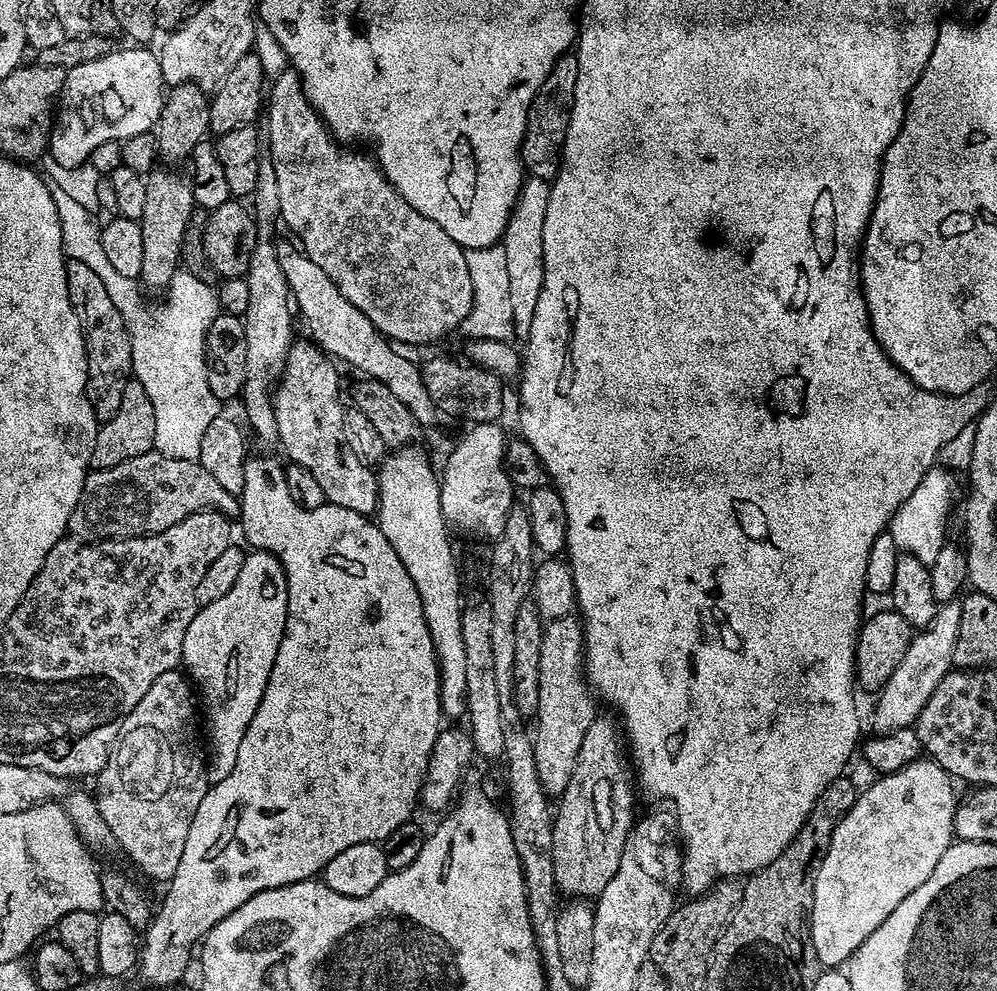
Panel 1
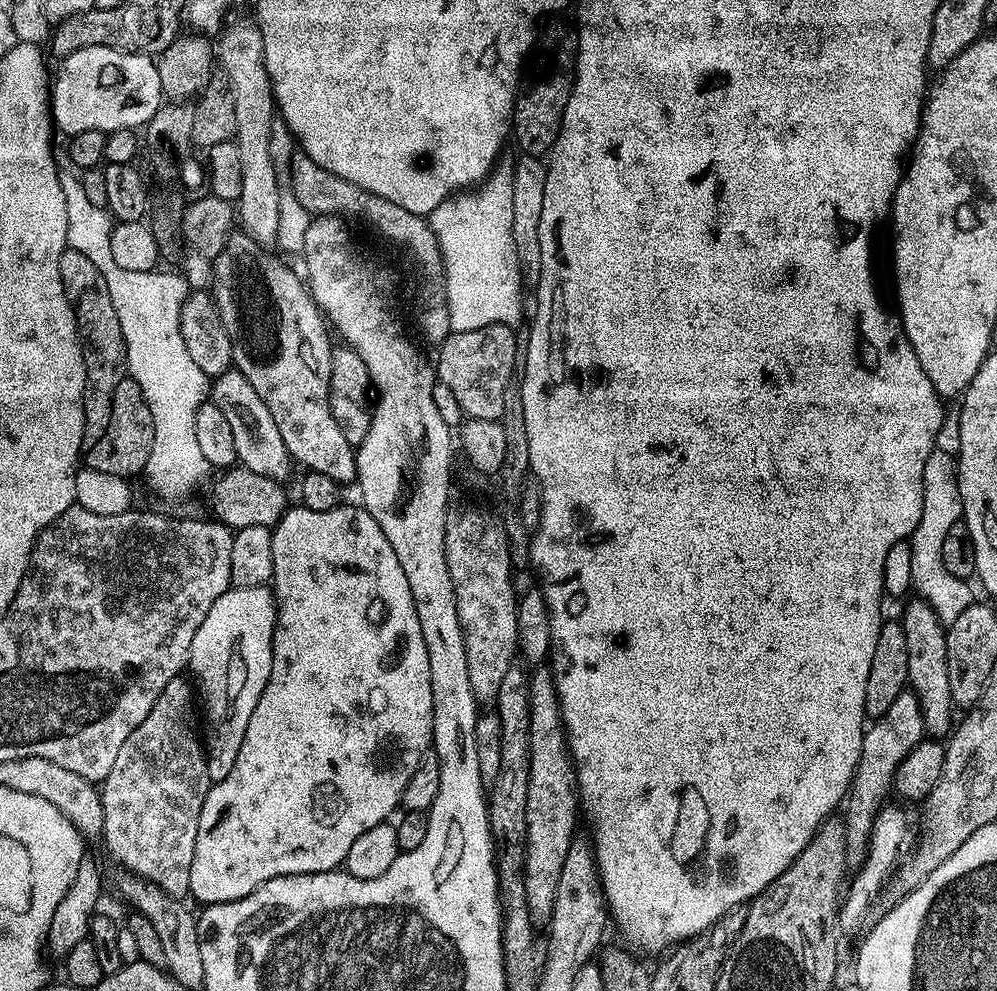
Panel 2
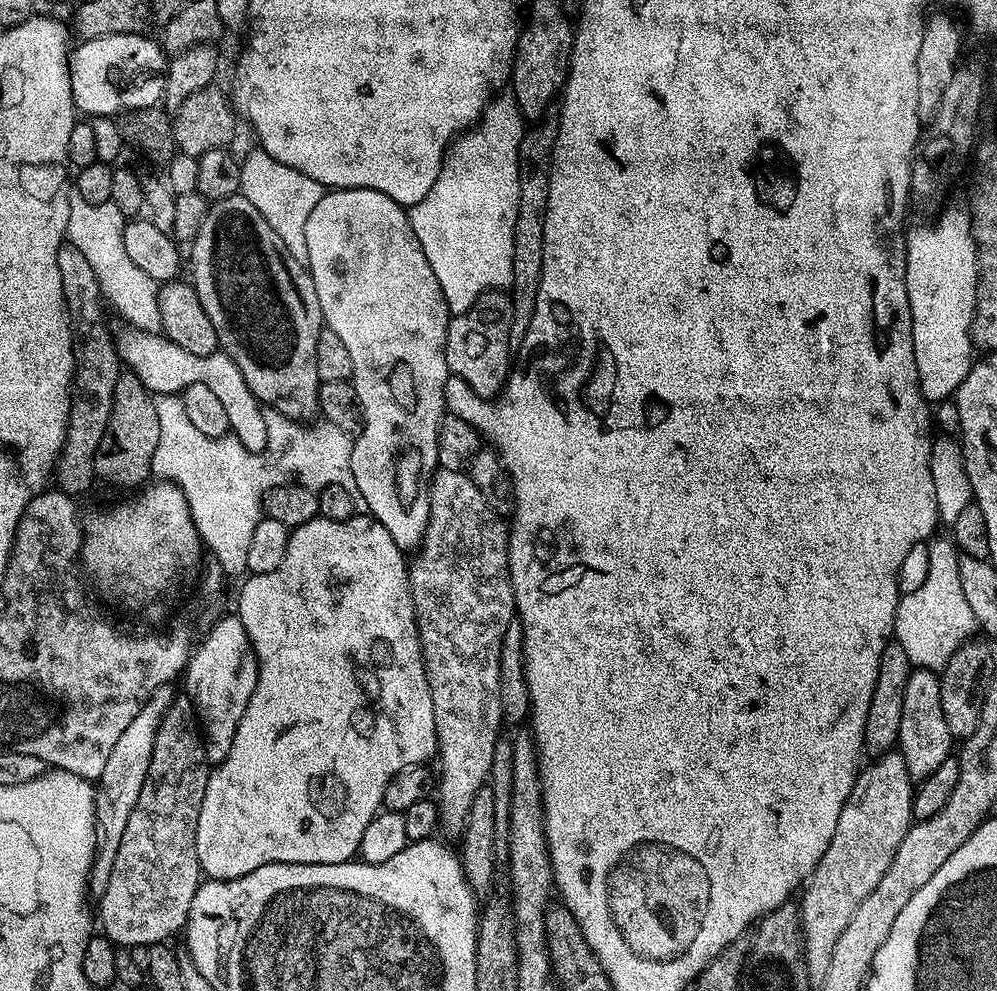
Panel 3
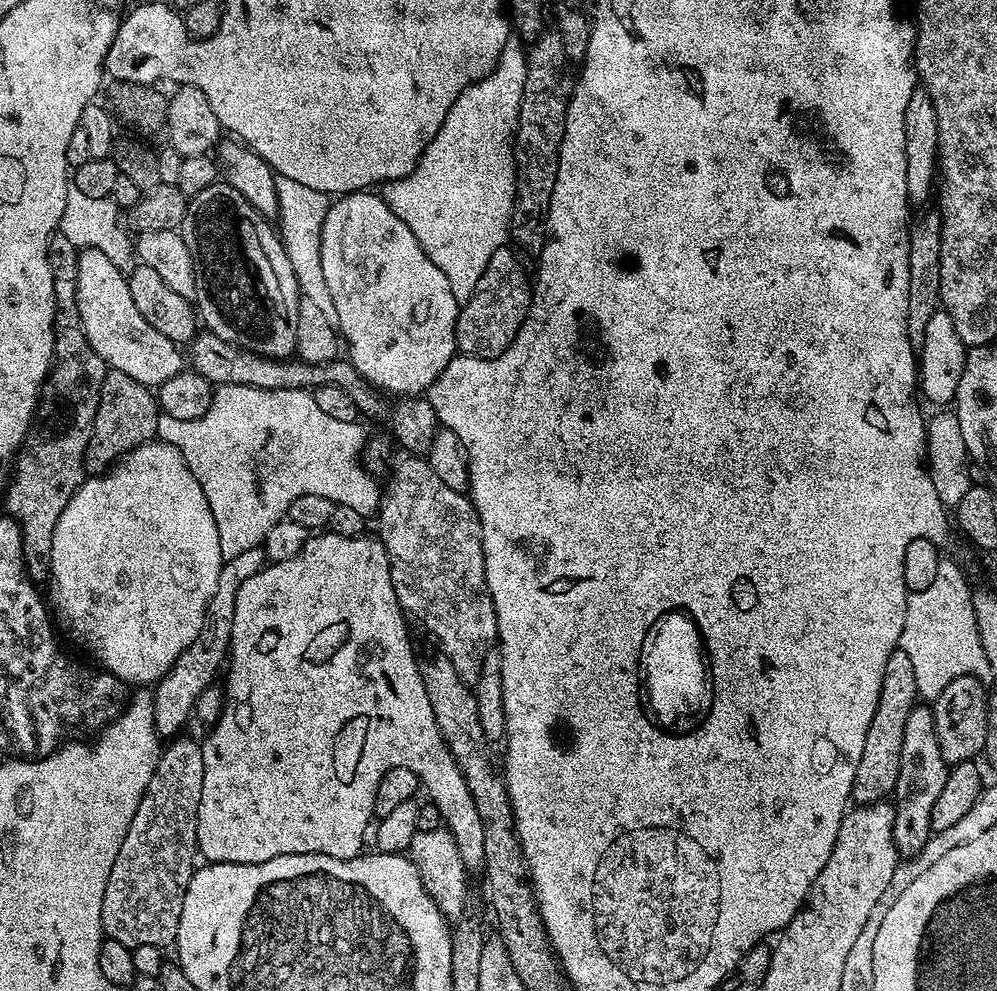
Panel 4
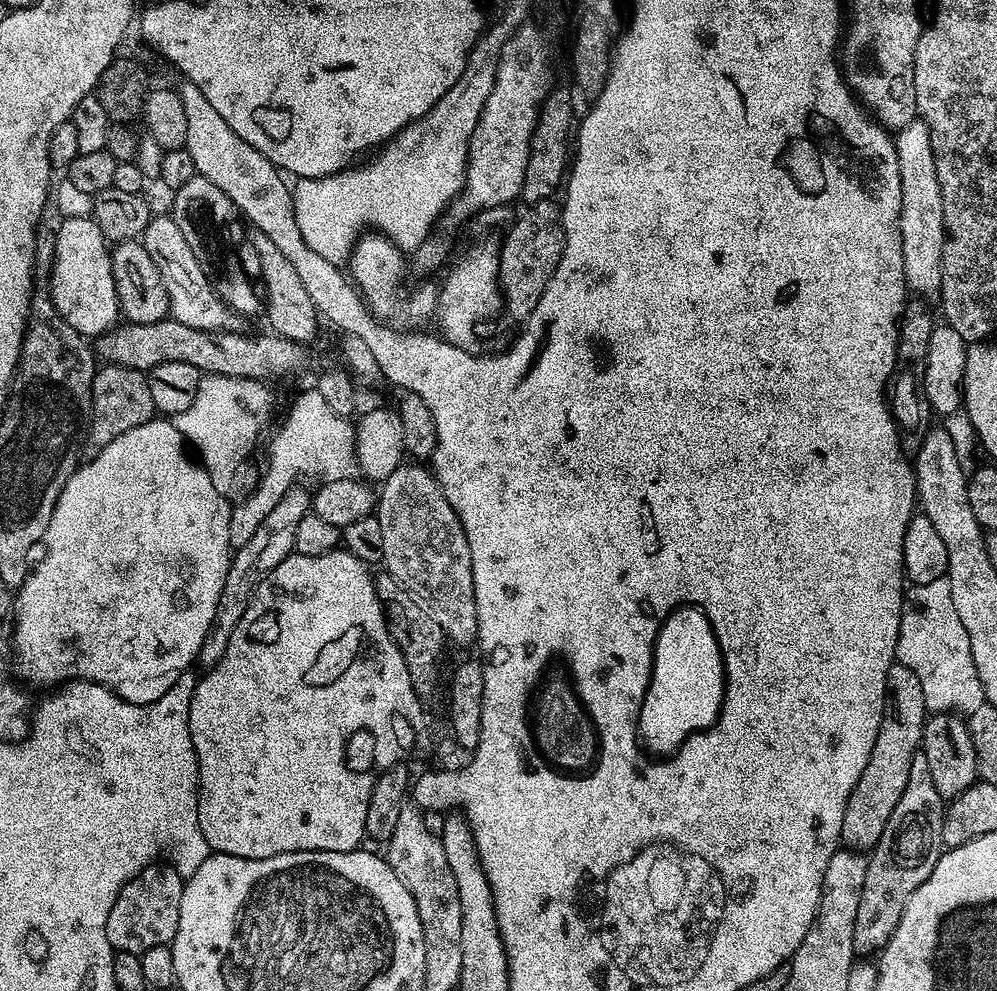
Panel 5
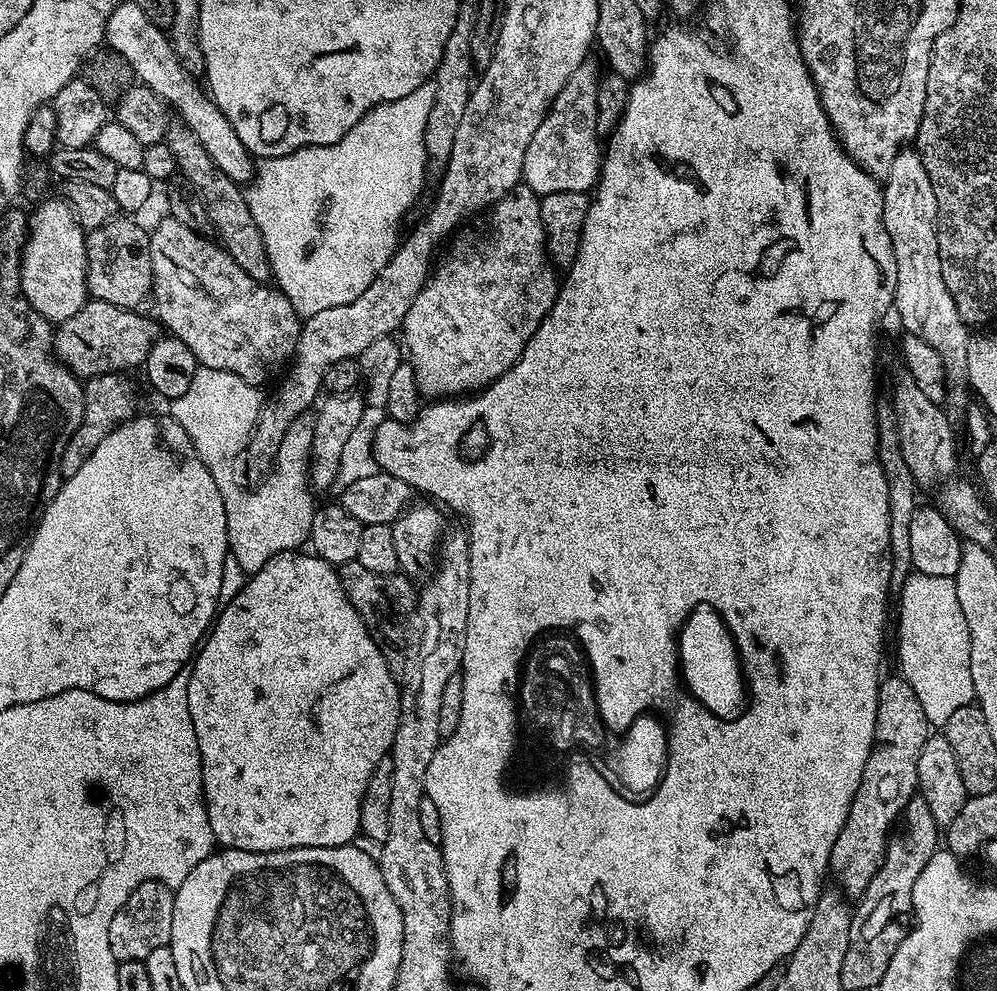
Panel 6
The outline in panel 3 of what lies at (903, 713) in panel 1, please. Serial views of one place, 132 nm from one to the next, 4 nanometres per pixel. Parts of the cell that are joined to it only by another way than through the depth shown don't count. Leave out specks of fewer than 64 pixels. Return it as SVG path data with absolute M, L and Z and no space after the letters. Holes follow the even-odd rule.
M893 750L871 761L869 768L859 769L856 784L850 790L846 802L842 806L842 814L838 814L838 826L834 826L834 838L830 838L830 846L826 854L818 862L803 885L804 897L798 903L800 931L802 933L802 955L809 973L819 973L830 966L830 954L834 954L834 942L838 942L842 930L846 930L846 922L854 918L854 910L862 906L862 898L882 882L882 874L890 866L898 846L902 846L902 838L906 838L908 829L914 823L912 814L912 797L914 781L906 770L906 762L899 751Z

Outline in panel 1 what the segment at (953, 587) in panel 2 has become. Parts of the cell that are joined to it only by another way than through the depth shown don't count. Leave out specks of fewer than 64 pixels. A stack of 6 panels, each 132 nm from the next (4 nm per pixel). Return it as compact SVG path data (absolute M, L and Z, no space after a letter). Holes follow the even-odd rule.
M933 466L922 474L922 482L906 498L906 502L892 516L890 531L897 548L914 554L920 562L931 565L946 543L944 531L948 528L948 515L952 512L952 495L956 492L953 473L943 466Z

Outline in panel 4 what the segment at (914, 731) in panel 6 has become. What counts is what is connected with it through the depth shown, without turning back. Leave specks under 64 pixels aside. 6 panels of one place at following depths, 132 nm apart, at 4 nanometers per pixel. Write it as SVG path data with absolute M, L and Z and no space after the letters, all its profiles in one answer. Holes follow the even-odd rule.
M896 648L886 658L886 670L882 674L882 694L878 694L878 710L874 710L874 719L870 721L870 730L866 730L866 746L862 746L862 762L858 762L858 770L854 774L852 800L857 805L875 804L891 797L896 791L898 782L898 766L902 762L902 737L906 730L906 721L910 718L910 710L918 706L918 695L915 686L914 665L909 655L902 648Z

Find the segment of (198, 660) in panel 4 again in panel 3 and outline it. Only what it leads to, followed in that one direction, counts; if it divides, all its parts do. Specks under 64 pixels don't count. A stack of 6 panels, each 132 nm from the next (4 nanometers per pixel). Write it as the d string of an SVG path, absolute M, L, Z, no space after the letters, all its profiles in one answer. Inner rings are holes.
M165 686L154 690L152 697L134 714L134 722L126 726L122 738L114 745L106 767L102 769L100 779L95 781L96 798L96 858L92 861L90 892L99 898L106 890L106 882L110 882L110 870L114 866L114 858L118 854L118 846L122 842L122 834L126 834L126 822L130 822L130 814L138 802L138 794L142 794L142 786L146 782L146 774L150 766L150 758L154 750L154 738L158 734L158 726L172 707L174 692Z

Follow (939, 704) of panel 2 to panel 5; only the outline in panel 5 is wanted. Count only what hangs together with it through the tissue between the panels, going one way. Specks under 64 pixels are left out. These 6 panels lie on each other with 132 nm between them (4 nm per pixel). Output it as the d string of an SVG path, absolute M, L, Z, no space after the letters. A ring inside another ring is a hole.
M917 754L914 762L910 762L910 778L906 781L906 790L902 790L902 798L898 798L898 806L894 806L894 814L890 814L890 822L886 822L886 826L882 830L882 838L878 838L875 848L871 849L870 855L867 857L866 882L862 886L862 902L858 902L858 918L854 922L854 950L857 957L871 957L868 956L871 952L873 954L879 953L888 945L888 939L894 934L894 930L902 918L902 910L906 906L908 898L914 894L914 890L918 890L918 886L922 886L922 882L926 882L926 878L930 878L934 866L940 861L941 855L945 851L945 846L942 842L942 822L944 821L945 807L945 797L940 796L938 790L934 790L934 778L930 774L930 765L926 763L926 758L922 754Z

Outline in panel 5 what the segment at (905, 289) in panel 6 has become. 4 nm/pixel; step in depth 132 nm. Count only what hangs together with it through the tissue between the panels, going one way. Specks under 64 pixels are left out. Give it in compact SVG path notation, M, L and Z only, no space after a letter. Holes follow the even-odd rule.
M917 118L906 122L906 126L895 133L894 139L898 154L898 178L902 178L902 210L899 221L904 283L907 291L917 297L935 297L942 282L942 246L945 235L942 190L938 182L938 170L934 166L930 130L924 120Z

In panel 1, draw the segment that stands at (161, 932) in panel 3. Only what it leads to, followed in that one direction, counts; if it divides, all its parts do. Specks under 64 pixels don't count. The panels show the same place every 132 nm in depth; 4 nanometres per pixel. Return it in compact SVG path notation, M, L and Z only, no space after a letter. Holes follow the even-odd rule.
M180 670L158 674L150 690L142 694L142 702L124 719L120 738L113 744L106 766L94 780L96 805L102 810L102 818L106 818L106 826L110 826L117 845L124 847L125 854L146 875L161 882L171 880L174 870L178 870L182 849L186 847L186 834L190 834L190 822L194 822L194 814L198 814L198 806L202 806L202 798L210 787L206 756L203 751L200 753L202 736L196 733L196 716L198 720L198 704L189 677Z

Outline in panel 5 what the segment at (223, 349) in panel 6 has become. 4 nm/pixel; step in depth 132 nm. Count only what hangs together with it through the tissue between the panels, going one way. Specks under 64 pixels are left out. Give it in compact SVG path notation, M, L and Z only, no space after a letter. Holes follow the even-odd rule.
M153 215L149 220L142 237L144 249L154 258L154 266L158 266L158 274L162 274L162 282L168 295L168 310L171 319L192 326L196 330L210 332L241 331L241 317L229 308L226 302L212 289L212 281L202 270L198 258L194 258L194 250L186 242L182 230L172 221L171 215Z

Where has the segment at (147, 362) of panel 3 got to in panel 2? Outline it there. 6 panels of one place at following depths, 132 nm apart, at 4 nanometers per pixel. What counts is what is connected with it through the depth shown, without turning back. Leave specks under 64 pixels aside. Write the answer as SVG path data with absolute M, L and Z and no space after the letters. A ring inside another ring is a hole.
M235 366L227 372L215 377L210 384L210 400L222 410L234 433L234 450L237 461L243 467L253 470L272 470L268 468L284 468L290 464L286 450L286 442L270 414L270 406L258 398L258 390L246 382L246 374L242 374Z

